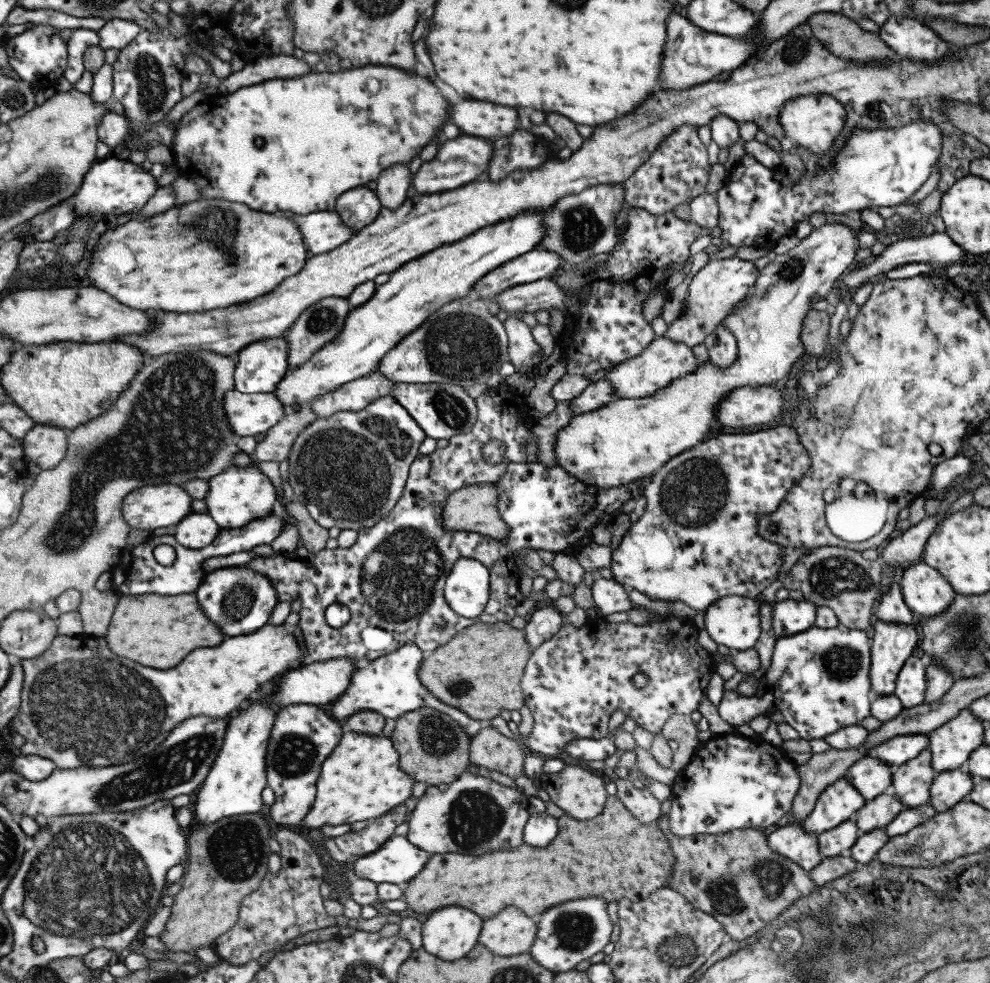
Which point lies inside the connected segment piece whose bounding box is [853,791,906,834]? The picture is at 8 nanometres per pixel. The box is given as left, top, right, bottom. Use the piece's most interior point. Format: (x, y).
(876, 813)

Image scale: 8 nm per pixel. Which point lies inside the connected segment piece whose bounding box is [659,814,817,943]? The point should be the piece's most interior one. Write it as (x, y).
(736, 877)

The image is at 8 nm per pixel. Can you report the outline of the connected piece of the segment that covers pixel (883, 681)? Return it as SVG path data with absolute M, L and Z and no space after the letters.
M878 620L874 624L871 645L870 682L873 697L888 696L896 690L896 677L901 666L918 653L918 634L909 624L888 623Z

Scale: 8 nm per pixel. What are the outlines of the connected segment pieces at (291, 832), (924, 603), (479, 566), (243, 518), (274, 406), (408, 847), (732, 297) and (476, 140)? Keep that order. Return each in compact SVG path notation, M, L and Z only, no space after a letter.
M294 827L279 830L275 839L280 844L281 867L278 872L269 870L263 876L260 886L240 902L234 926L211 945L215 954L230 964L240 966L257 960L264 952L278 952L281 946L300 934L336 925L335 917L327 913L320 893L320 886L327 877L320 865L318 849L302 833L296 833Z
M922 559L905 565L900 586L905 603L924 618L947 610L955 597L946 578Z
M459 558L448 573L443 595L460 617L474 619L489 601L489 570L476 558Z
M235 466L228 468L223 473L210 477L209 489L203 501L206 512L222 529L240 528L250 521L264 518L268 513L277 509L276 488L270 478L255 466Z
M236 389L223 394L223 409L229 426L240 437L270 430L287 413L273 392L246 394Z
M394 835L376 852L354 858L351 872L355 878L371 880L376 884L402 884L411 881L431 856L431 853L412 844L407 836Z
M737 256L727 259L710 259L694 276L690 284L690 293L684 302L679 317L668 327L666 338L676 342L683 342L690 348L704 343L704 339L710 334L722 320L732 314L731 308L751 293L759 270L752 261L740 259Z
M459 134L440 146L440 152L430 162L424 162L411 180L412 186L420 194L434 194L454 190L481 180L492 159L492 142L481 137Z

